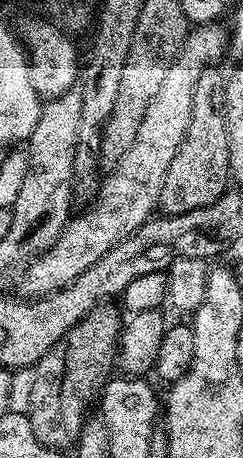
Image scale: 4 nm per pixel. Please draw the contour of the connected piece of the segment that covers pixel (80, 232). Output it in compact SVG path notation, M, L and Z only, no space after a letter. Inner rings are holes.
M214 22L190 27L188 34L185 35L185 41L177 51L177 57L169 63L169 69L159 85L159 90L153 95L143 114L143 122L139 122L139 132L135 134L131 150L127 150L127 154L123 154L123 158L119 158L119 162L112 165L110 172L113 173L106 180L104 177L100 181L97 195L91 201L93 209L90 210L89 217L86 220L70 219L61 231L61 237L24 269L20 280L22 279L21 284L25 287L26 297L45 296L48 292L58 292L68 284L73 284L75 278L79 278L79 274L95 266L95 262L99 262L99 258L103 258L107 250L123 242L123 238L130 236L135 229L143 226L146 220L154 215L157 195L167 174L167 166L171 166L171 158L175 158L187 134L187 126L191 122L191 94L195 94L195 82L199 82L199 74L203 74L205 68L218 63L217 59L224 54L225 48L227 52L227 32L226 29L224 32L221 26L220 23Z

